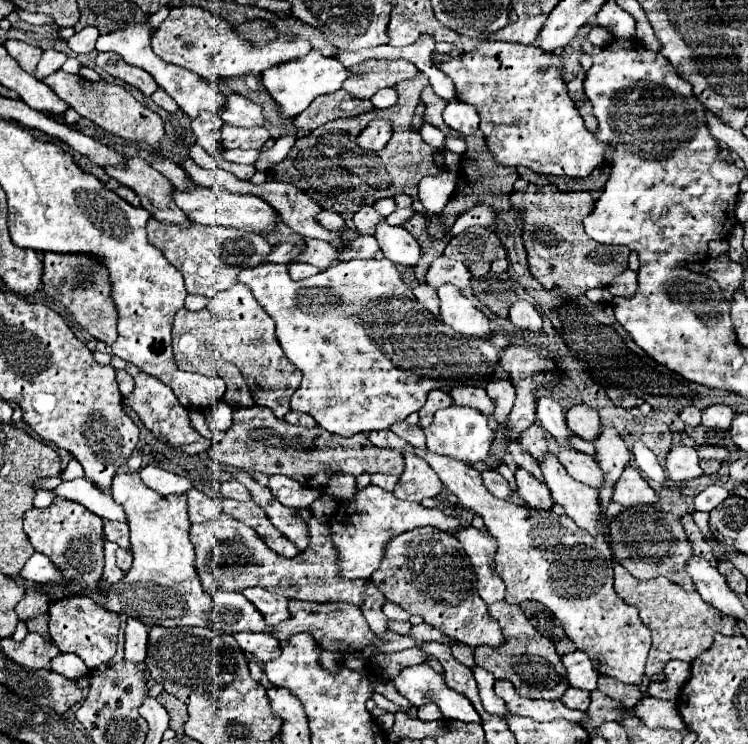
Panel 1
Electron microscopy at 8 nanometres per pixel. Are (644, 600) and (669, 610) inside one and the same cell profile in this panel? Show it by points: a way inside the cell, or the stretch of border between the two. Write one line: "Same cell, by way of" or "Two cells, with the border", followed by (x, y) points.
Same cell, by way of (656, 607)

